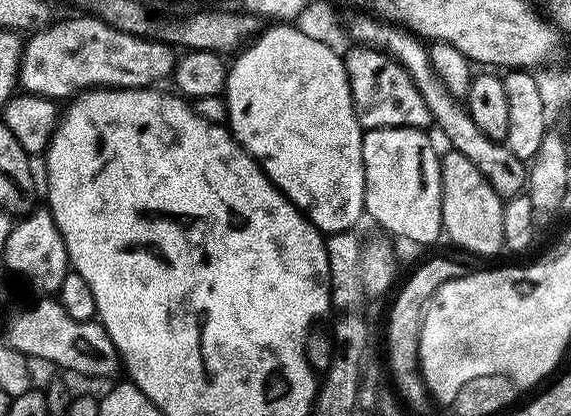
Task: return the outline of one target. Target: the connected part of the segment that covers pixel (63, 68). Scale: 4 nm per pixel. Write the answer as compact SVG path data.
M94 16L83 17L87 18L52 21L24 41L17 82L26 93L54 100L70 100L76 94L92 88L151 88L162 83L159 82L162 78L170 79L174 75L177 54L168 43L147 36L126 34Z

